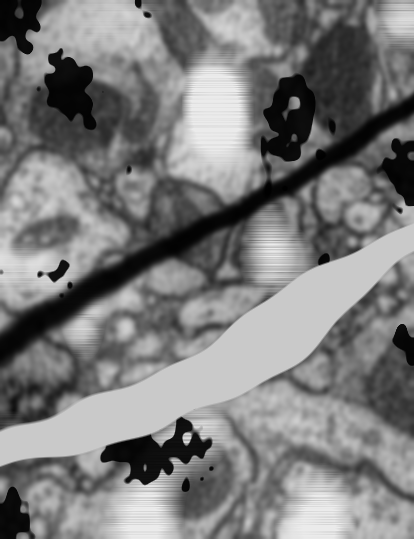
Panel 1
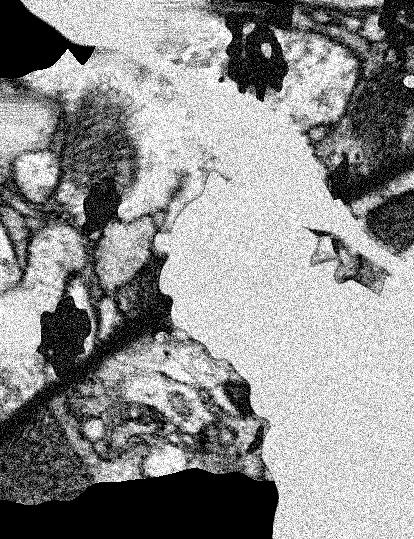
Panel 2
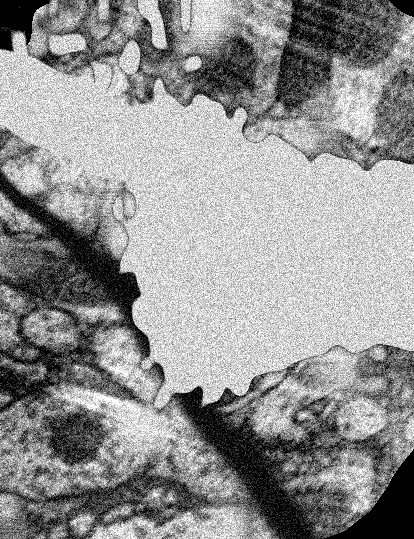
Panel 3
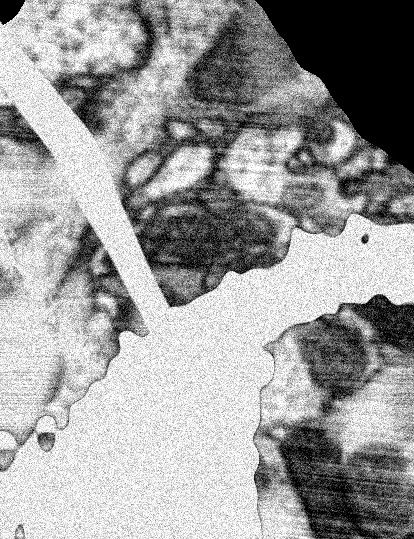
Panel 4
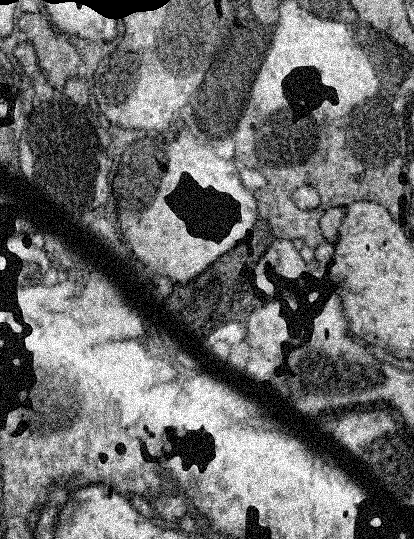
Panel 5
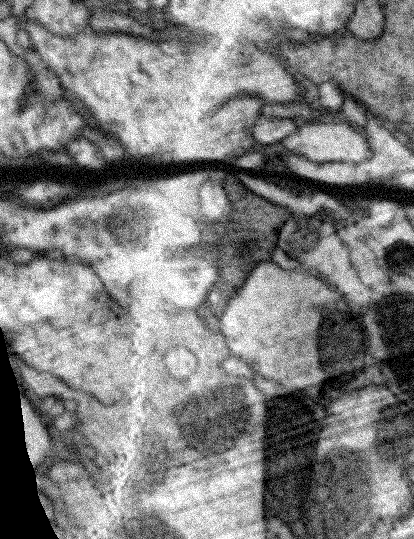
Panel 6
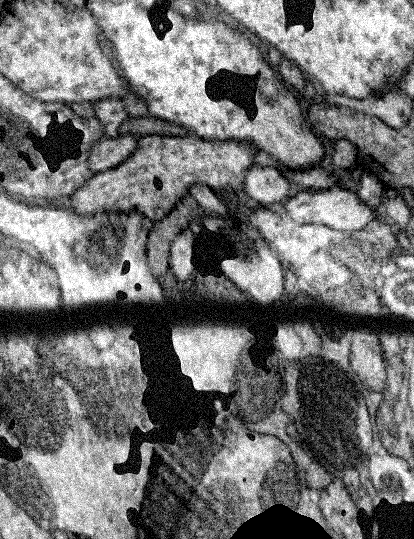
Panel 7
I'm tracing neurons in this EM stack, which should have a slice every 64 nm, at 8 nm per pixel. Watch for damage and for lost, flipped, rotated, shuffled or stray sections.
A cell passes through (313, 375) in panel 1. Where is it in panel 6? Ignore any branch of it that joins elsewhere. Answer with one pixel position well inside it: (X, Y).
(268, 130)

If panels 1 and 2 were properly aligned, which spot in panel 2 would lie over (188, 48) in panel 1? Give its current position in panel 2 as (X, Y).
(396, 222)

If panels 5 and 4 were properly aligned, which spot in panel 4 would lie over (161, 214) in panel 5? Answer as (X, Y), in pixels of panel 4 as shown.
(280, 350)

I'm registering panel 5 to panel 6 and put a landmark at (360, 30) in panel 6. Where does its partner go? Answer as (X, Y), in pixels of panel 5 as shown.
(70, 479)

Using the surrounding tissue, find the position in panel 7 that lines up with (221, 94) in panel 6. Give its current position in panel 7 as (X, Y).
(237, 124)

